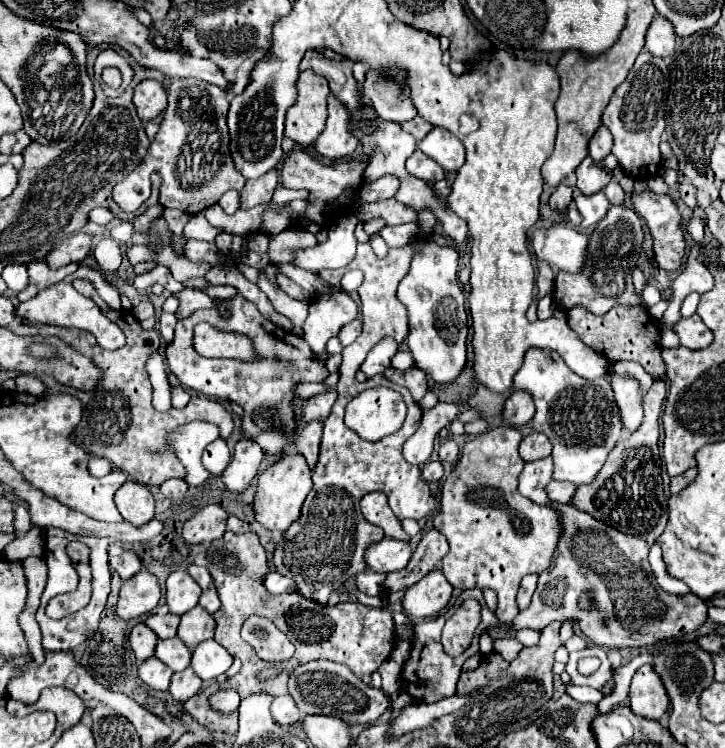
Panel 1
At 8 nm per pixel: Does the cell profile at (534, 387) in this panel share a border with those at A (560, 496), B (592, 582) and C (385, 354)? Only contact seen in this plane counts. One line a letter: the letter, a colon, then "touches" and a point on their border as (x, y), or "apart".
A: touches (565, 481)
B: touches (552, 466)
C: apart

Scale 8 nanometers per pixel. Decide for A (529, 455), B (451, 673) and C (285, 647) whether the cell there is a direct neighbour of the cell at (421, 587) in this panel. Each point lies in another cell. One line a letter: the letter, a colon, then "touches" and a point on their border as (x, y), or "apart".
A: apart
B: touches (437, 614)
C: apart

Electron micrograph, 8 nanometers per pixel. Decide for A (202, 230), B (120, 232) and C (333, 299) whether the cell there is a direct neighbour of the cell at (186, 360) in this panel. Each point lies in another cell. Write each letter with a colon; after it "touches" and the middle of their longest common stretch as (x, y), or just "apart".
A: apart
B: apart
C: touches (308, 346)

